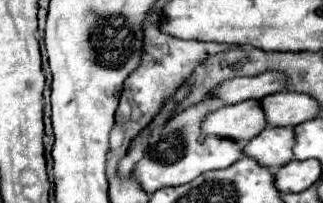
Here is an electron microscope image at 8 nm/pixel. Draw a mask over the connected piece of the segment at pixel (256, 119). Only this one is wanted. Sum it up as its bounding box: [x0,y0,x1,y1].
[202,100,266,142]

